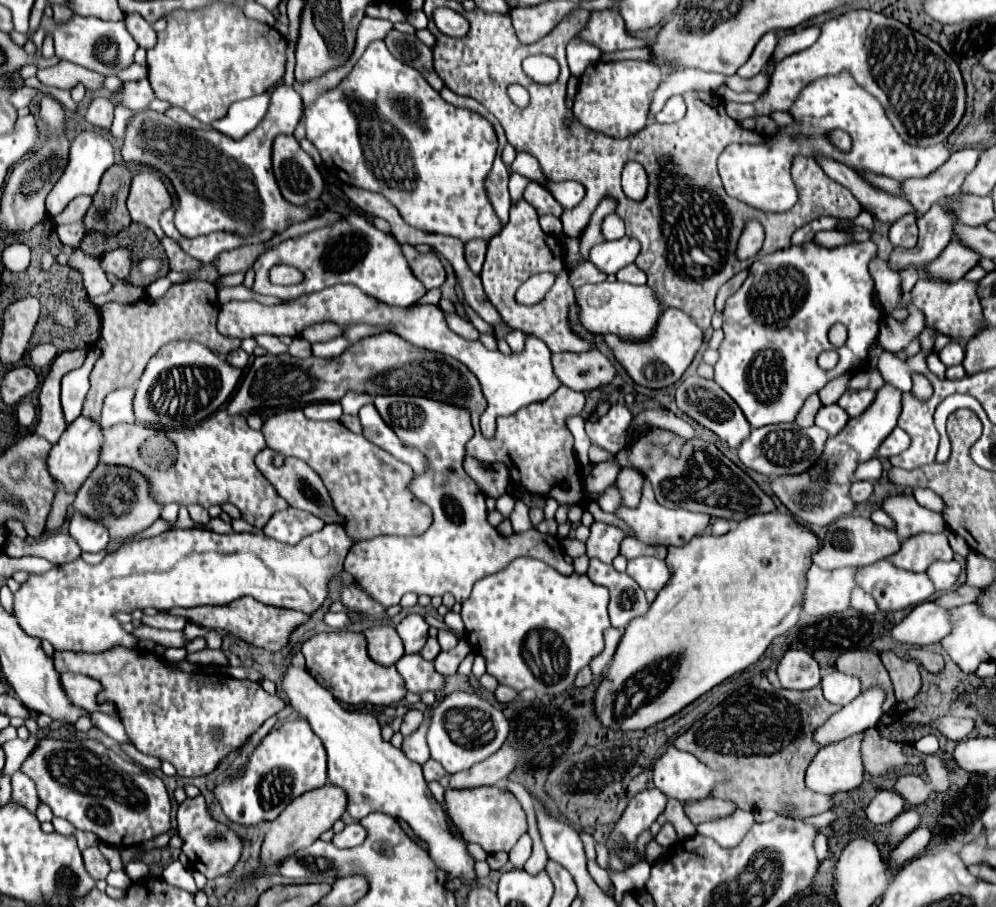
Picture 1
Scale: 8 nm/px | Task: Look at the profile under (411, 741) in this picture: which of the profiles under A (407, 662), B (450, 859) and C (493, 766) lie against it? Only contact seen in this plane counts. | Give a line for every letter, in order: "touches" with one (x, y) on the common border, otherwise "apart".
A: apart
B: touches (408, 757)
C: apart

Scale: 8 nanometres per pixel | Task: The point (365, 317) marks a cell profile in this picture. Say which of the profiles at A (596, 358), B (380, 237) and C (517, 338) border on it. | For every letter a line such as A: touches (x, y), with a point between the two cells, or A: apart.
A: touches (553, 370)
B: touches (355, 286)
C: touches (523, 346)

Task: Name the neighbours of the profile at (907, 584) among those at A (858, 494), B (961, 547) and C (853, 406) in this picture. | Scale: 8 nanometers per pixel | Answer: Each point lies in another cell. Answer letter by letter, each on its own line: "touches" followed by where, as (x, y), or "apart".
A: apart
B: apart
C: apart

